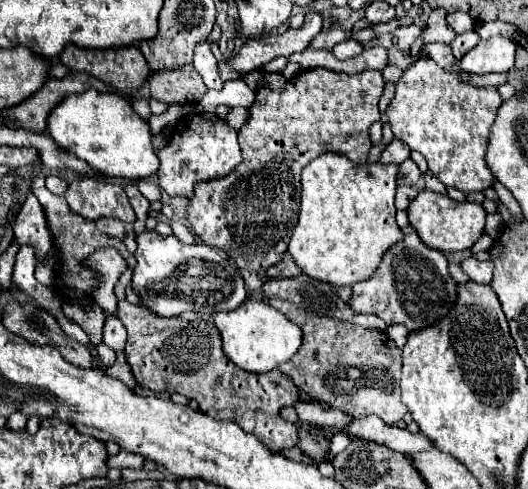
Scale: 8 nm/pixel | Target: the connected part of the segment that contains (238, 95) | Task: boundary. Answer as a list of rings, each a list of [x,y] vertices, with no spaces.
[[[228,81],[220,91],[206,91],[198,103],[198,111],[212,113],[218,105],[228,107],[250,107],[254,101],[254,91],[244,81]]]

